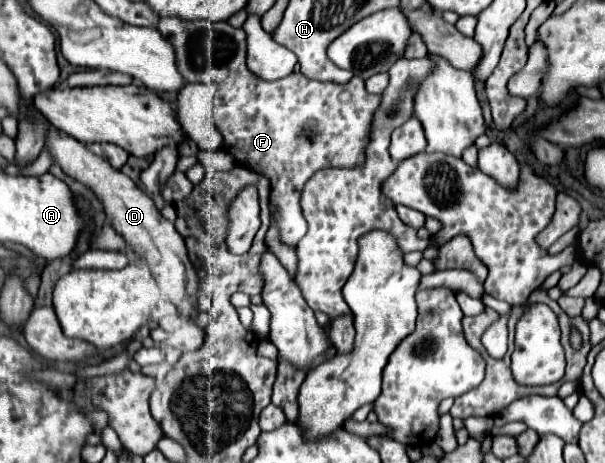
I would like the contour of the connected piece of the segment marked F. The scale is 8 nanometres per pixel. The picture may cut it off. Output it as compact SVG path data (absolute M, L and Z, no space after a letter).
M160 20L158 30L166 40L170 40L170 44L174 44L178 68L188 82L218 84L218 92L212 102L212 122L224 138L224 148L236 158L240 166L264 174L270 180L270 202L274 202L278 208L276 224L280 228L280 240L288 246L296 246L308 228L300 206L304 184L322 168L356 168L366 160L366 146L374 128L374 114L380 108L382 98L370 94L364 86L364 80L358 76L354 76L354 80L348 84L314 82L302 74L290 74L274 82L260 80L246 68L244 30L232 28L228 22L210 24L206 20L198 20L186 24L182 20Z

